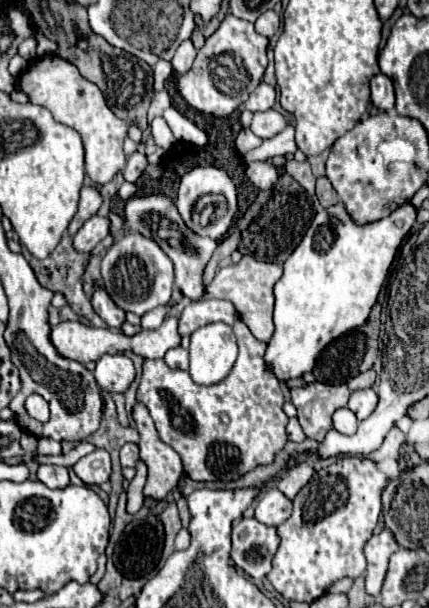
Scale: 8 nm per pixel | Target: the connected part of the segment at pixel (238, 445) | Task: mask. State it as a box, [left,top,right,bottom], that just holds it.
[136,320,288,482]

